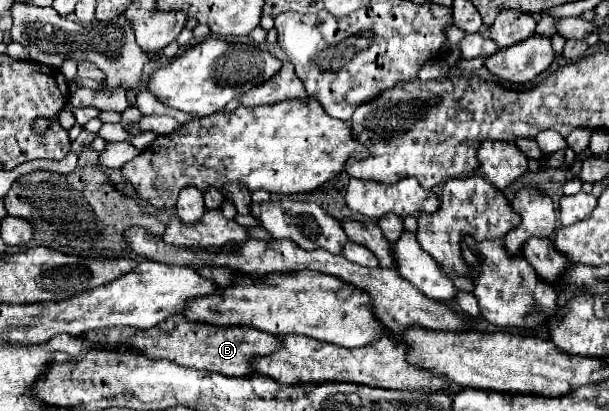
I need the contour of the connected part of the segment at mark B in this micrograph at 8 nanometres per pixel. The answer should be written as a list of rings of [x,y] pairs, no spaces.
[[[174,315],[164,323],[158,323],[150,329],[132,329],[132,327],[112,327],[104,331],[88,331],[82,339],[92,339],[92,343],[132,343],[132,347],[140,347],[140,355],[148,359],[168,359],[180,363],[184,367],[206,369],[212,373],[220,373],[226,377],[248,379],[254,369],[250,365],[254,355],[274,353],[280,343],[274,335],[264,331],[256,331],[252,327],[212,327],[204,323],[194,323],[184,319],[184,315]]]

